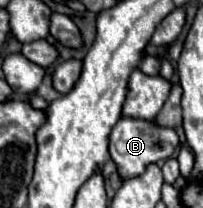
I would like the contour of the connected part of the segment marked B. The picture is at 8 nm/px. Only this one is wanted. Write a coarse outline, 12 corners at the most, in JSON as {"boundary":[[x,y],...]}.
{"boundary":[[121,118],[109,154],[121,180],[173,158],[175,128]]}

